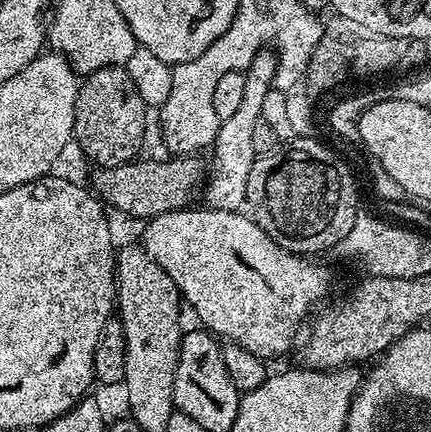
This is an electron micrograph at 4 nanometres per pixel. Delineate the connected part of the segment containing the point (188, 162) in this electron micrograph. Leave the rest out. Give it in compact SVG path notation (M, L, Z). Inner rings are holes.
M172 155L169 161L128 161L113 169L95 170L91 188L105 206L117 209L128 217L151 219L175 209L186 209L197 200L206 181L206 161L200 155Z

